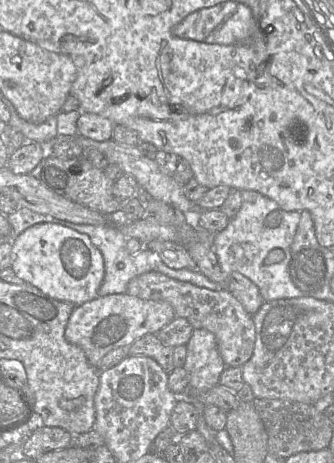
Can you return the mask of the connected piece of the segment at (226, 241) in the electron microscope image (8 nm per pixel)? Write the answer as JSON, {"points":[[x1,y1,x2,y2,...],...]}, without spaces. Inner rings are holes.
{"points":[[241,190,241,194,242,194,242,205,241,205,239,212,234,218,232,218,229,221,229,224,224,230,215,234,213,243,212,243,212,249,217,256,218,263,222,271,227,276,229,276,232,272,239,272,243,274,244,276,246,276,247,278,249,278,259,288,260,294,263,297,264,301,271,301,271,300,277,300,277,299,283,299,283,298,297,298,301,296,306,296,306,294,303,291,301,291,295,286,295,284,293,283,291,279,291,275,290,275,291,245,293,243,293,239,294,239,294,236,295,236,295,233,296,233,296,230,297,230,297,227,300,221,301,211,285,210,277,202,275,202,274,200,270,199,269,197,255,190],[274,248,281,249,284,252,284,258,279,263,265,264,265,259,269,251,271,251]]}

